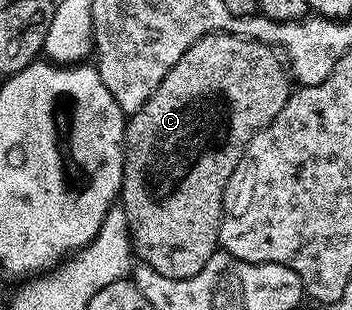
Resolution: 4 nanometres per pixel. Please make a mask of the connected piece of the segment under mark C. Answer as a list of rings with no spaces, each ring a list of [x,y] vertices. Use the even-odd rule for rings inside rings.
[[[209,33],[187,51],[183,51],[183,59],[179,59],[179,63],[175,63],[175,67],[167,71],[163,83],[155,87],[147,103],[143,103],[143,107],[139,107],[139,111],[125,122],[125,162],[119,201],[127,215],[129,240],[133,242],[133,253],[140,264],[150,265],[155,271],[159,271],[159,275],[167,275],[167,279],[187,279],[191,275],[199,275],[199,271],[207,267],[207,259],[211,259],[211,255],[219,249],[219,227],[221,214],[225,212],[225,189],[229,180],[233,178],[233,173],[239,167],[245,148],[251,143],[253,136],[263,127],[267,127],[271,119],[279,115],[279,111],[283,111],[283,103],[287,103],[290,92],[291,74],[282,54],[274,46],[262,41],[240,37],[234,33]]]

